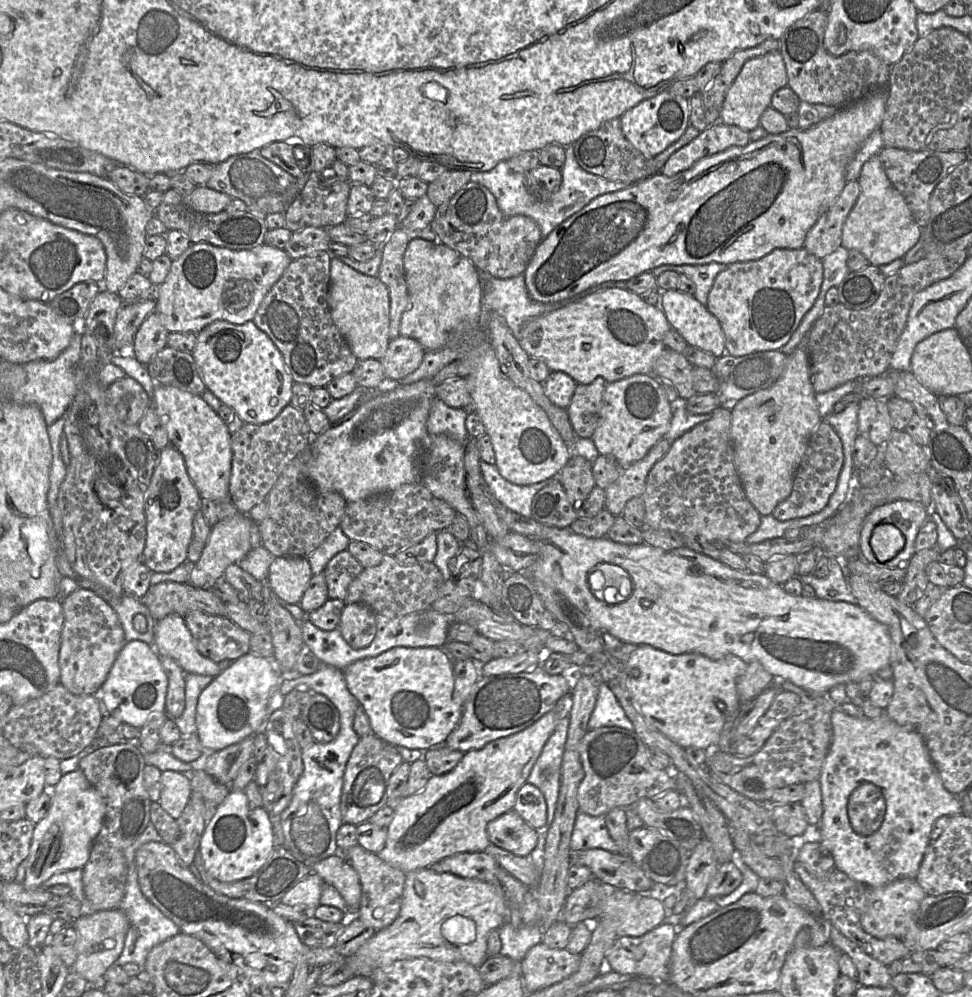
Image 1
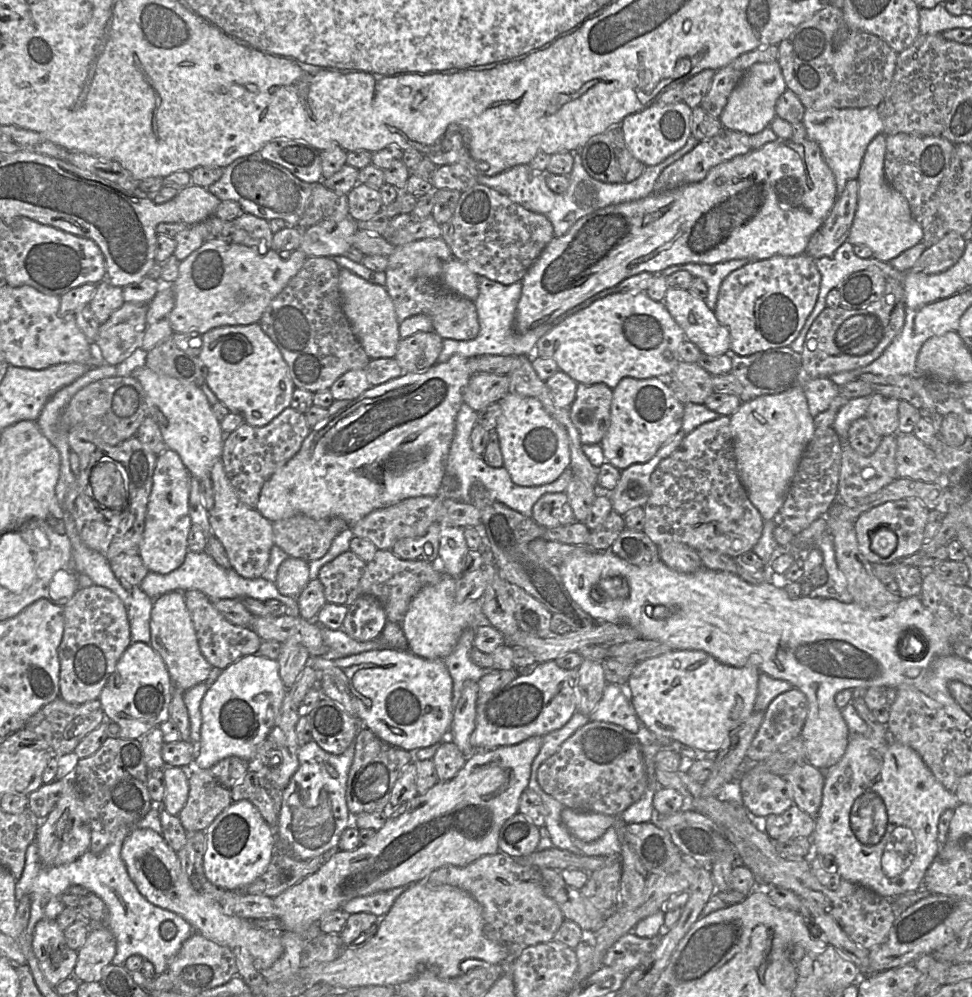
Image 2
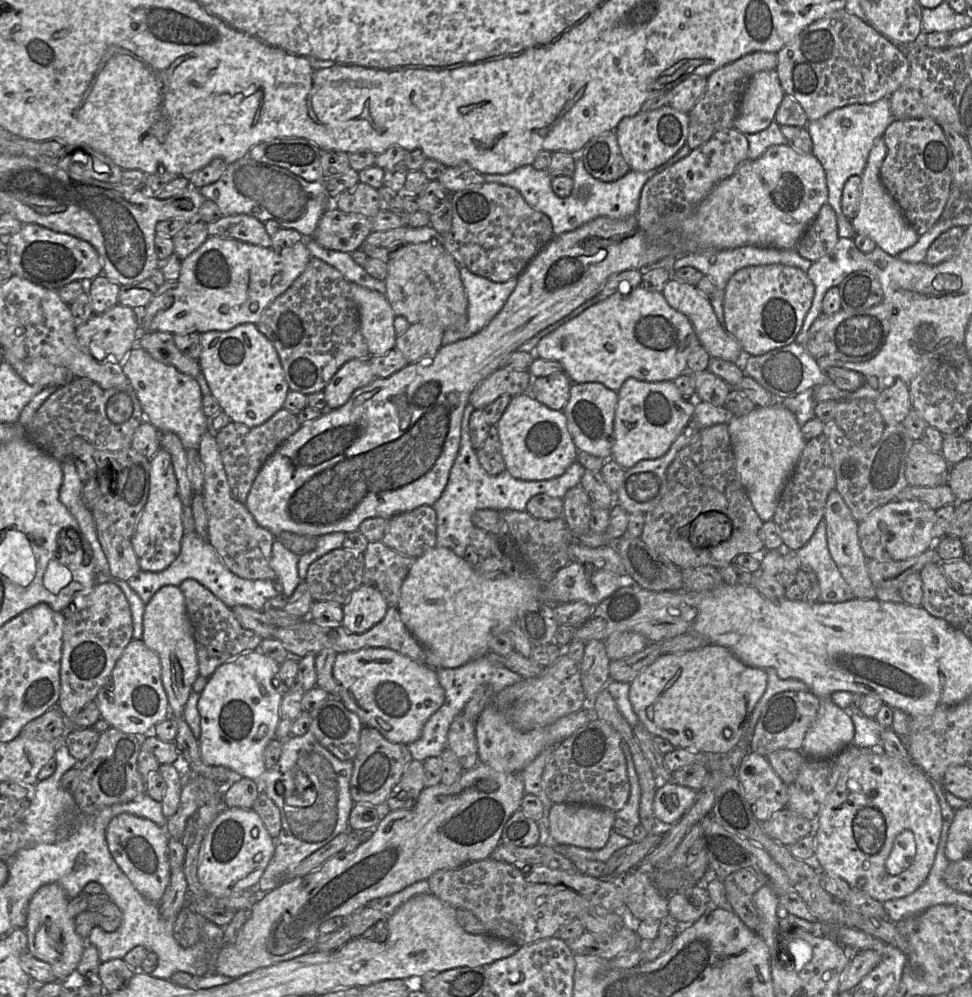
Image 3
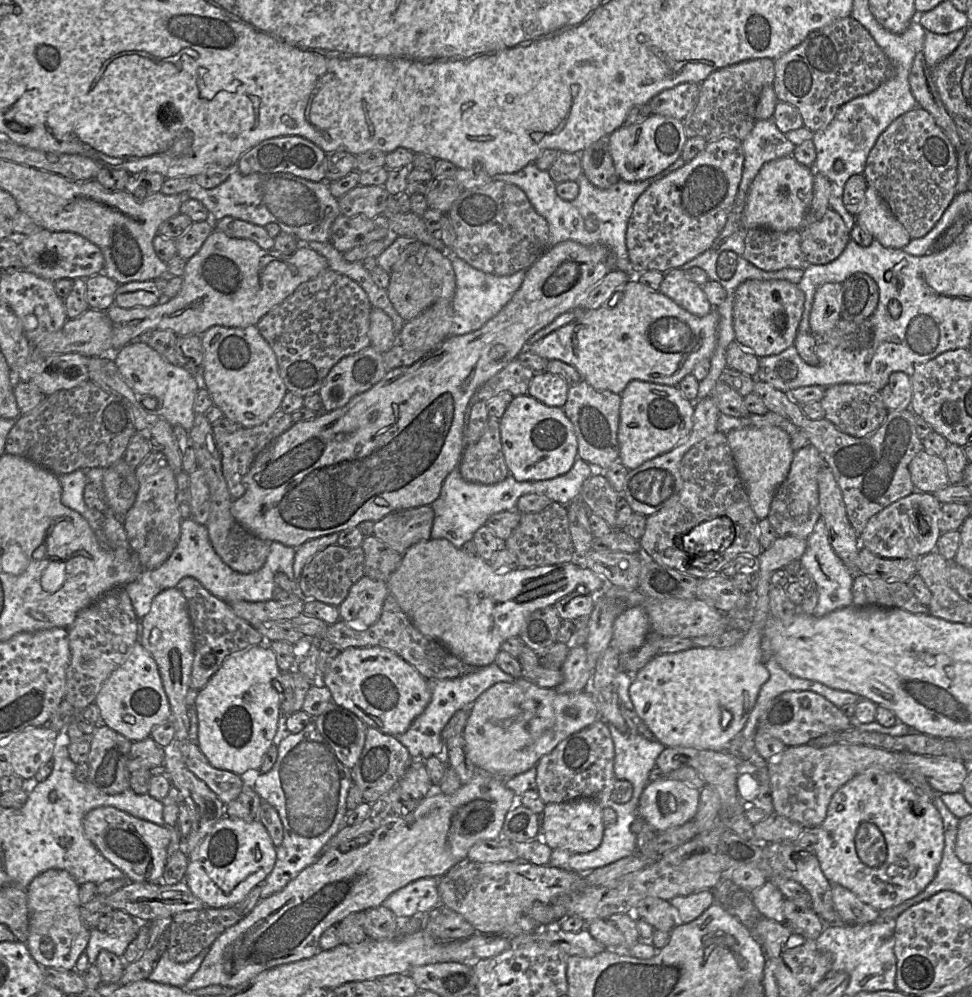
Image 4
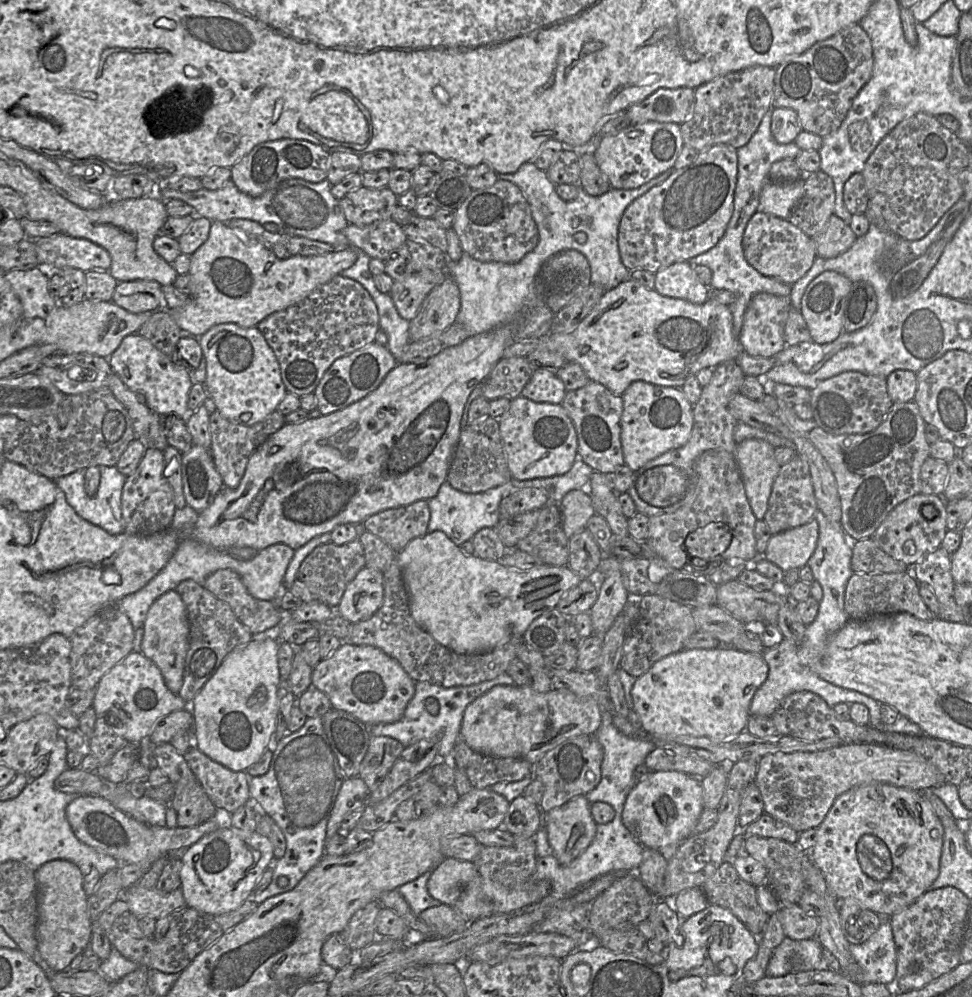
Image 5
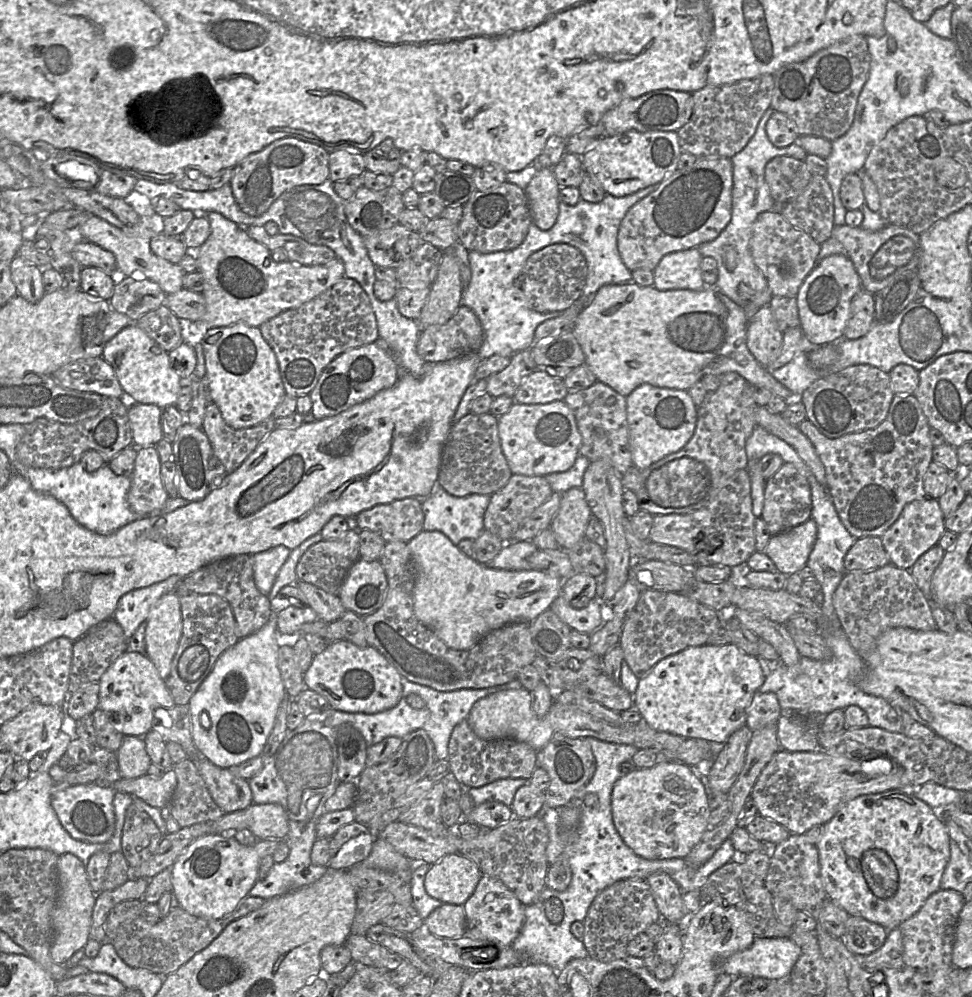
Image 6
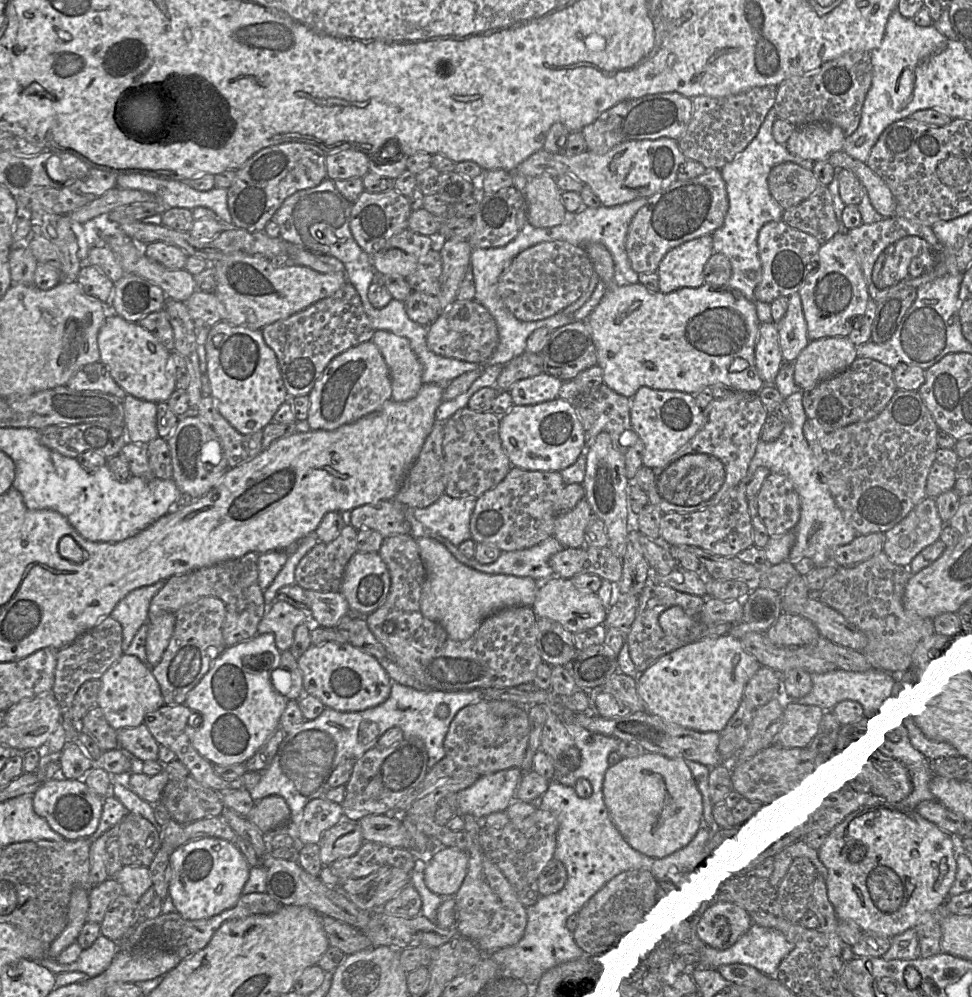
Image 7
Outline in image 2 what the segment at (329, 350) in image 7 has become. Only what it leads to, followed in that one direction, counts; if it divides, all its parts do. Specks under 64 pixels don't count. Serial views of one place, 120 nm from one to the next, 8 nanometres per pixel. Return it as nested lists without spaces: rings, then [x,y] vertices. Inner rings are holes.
[[[308,257],[259,322],[278,346],[295,386],[312,393],[329,390],[342,374],[364,369],[370,361],[343,312],[339,272],[331,257]]]

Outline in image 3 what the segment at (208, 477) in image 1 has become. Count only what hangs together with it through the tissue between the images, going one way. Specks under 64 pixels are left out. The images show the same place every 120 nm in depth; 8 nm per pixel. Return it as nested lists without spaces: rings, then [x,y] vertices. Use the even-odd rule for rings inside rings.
[[[141,347],[129,352],[122,369],[137,394],[146,421],[159,432],[175,433],[186,449],[198,449],[202,436],[210,429],[210,419],[203,411],[203,395],[196,378],[155,360]]]

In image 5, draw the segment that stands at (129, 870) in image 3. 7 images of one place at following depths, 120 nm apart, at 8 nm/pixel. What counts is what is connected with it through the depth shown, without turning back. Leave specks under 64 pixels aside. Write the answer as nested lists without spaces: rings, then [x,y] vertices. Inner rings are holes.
[[[98,795],[78,796],[67,806],[66,816],[80,841],[114,857],[119,863],[137,864],[145,871],[160,857],[183,852],[205,835],[220,827],[229,827],[223,823],[219,810],[215,817],[197,826],[169,828],[149,825],[134,819]]]

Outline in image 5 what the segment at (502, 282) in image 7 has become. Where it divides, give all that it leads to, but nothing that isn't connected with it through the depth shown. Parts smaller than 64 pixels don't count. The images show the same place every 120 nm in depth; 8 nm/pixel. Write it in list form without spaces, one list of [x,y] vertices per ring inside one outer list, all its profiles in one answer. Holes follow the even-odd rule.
[[[565,250],[549,257],[537,276],[539,295],[556,314],[590,284],[590,266],[576,250]]]

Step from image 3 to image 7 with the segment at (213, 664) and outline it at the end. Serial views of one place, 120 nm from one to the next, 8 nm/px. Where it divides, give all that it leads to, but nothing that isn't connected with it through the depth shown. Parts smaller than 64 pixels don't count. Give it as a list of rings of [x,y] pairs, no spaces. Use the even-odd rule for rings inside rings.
[[[204,596],[180,608],[169,644],[152,673],[159,683],[165,705],[184,704],[188,693],[209,671],[214,661],[227,648],[222,635],[225,604],[212,596]]]

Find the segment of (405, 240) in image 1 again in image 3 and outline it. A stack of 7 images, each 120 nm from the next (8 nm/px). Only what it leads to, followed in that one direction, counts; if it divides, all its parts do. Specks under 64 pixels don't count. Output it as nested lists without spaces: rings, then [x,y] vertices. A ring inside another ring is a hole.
[[[439,243],[406,244],[388,262],[385,279],[386,298],[395,316],[405,318],[410,324],[422,323],[447,329],[463,329],[467,323],[467,297],[461,280],[459,265]]]

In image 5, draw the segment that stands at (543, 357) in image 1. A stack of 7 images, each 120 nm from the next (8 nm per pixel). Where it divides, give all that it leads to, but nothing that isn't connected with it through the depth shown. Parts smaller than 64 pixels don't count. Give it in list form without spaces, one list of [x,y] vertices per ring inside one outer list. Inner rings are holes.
[[[629,277],[606,291],[592,311],[570,333],[548,333],[538,339],[515,340],[504,350],[503,357],[527,357],[537,348],[561,354],[567,362],[579,364],[591,381],[598,382],[616,395],[623,395],[632,382],[641,380],[661,386],[682,388],[690,376],[704,368],[715,368],[728,360],[736,360],[743,352],[733,333],[730,307],[709,298],[703,304],[667,297]]]

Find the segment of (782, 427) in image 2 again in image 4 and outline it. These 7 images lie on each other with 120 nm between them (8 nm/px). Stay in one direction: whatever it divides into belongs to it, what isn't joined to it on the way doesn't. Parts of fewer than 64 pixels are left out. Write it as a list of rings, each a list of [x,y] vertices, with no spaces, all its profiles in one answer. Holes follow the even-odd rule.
[[[776,426],[760,428],[742,428],[732,430],[727,434],[738,474],[743,481],[749,496],[751,507],[759,520],[768,517],[771,502],[786,479],[795,452],[791,447],[790,436]]]

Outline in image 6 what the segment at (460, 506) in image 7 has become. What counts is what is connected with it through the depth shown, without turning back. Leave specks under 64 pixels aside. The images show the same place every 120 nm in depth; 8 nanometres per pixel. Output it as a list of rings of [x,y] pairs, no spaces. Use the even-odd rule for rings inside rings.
[[[438,485],[433,493],[421,502],[424,513],[424,531],[440,531],[453,544],[457,545],[462,539],[475,540],[484,529],[484,514],[489,505],[491,495],[471,494],[457,497],[449,494]]]

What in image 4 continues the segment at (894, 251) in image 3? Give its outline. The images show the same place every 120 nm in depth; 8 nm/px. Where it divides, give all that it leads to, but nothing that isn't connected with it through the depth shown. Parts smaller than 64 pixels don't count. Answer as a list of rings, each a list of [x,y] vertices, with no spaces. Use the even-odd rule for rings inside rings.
[[[867,186],[856,222],[887,248],[903,249],[911,240],[906,229],[871,186]]]

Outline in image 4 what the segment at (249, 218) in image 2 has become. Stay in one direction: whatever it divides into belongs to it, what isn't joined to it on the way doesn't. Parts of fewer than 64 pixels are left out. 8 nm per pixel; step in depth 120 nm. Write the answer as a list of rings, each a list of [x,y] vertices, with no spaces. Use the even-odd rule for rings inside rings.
[[[230,216],[213,222],[213,224],[214,230],[221,231],[229,237],[252,240],[263,249],[274,247],[274,238],[262,226]]]

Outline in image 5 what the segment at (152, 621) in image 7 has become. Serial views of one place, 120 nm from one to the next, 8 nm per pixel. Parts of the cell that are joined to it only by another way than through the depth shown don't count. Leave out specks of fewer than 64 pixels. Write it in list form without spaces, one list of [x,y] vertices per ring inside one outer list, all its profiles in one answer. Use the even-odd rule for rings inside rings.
[[[175,589],[161,595],[149,608],[144,622],[142,653],[158,666],[166,686],[176,695],[183,685],[184,665],[189,648],[189,631],[185,604]]]

